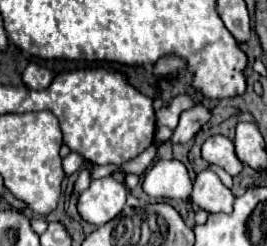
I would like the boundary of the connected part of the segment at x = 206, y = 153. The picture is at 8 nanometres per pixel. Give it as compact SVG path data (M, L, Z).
M211 136L201 146L201 156L207 164L219 164L231 176L241 172L241 162L235 156L233 142L225 136Z

